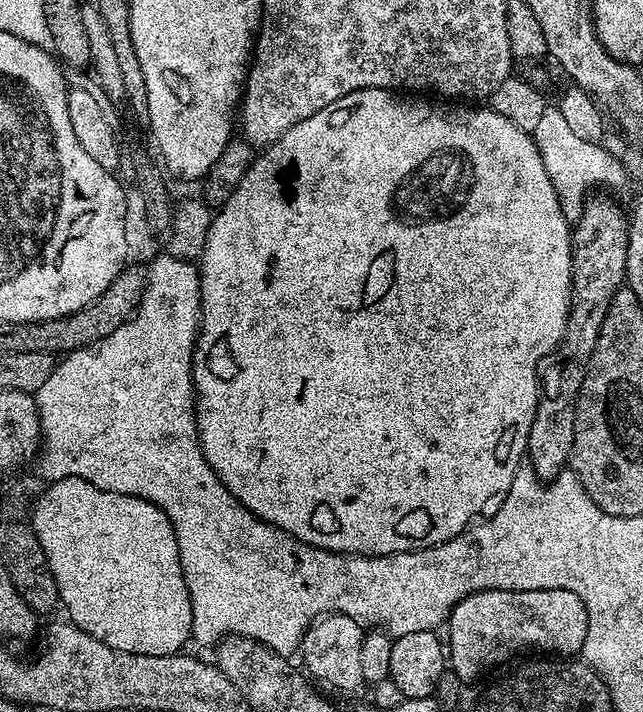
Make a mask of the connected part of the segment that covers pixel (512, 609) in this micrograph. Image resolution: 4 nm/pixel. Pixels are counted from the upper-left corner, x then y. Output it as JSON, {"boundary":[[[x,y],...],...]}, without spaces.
{"boundary":[[[486,590],[472,592],[458,602],[448,615],[446,656],[451,671],[471,682],[479,672],[511,658],[515,652],[537,648],[540,654],[572,658],[583,653],[586,642],[586,606],[570,590]]]}

